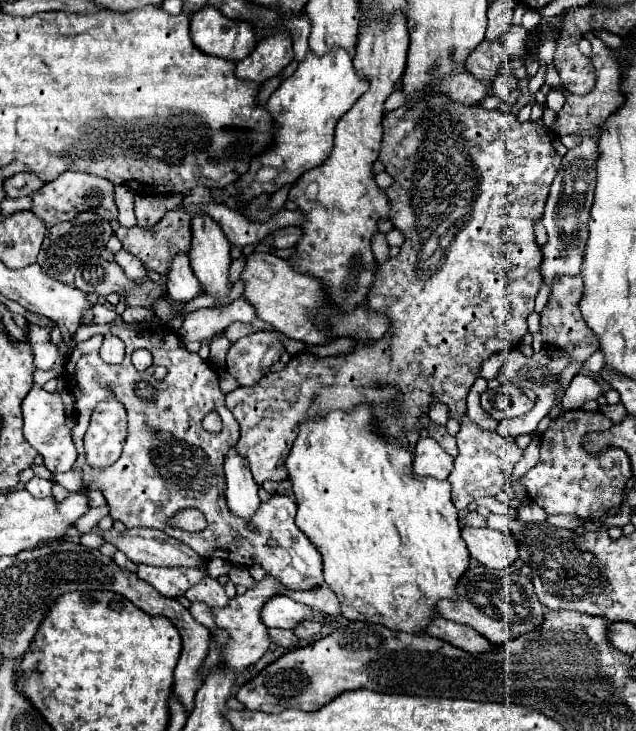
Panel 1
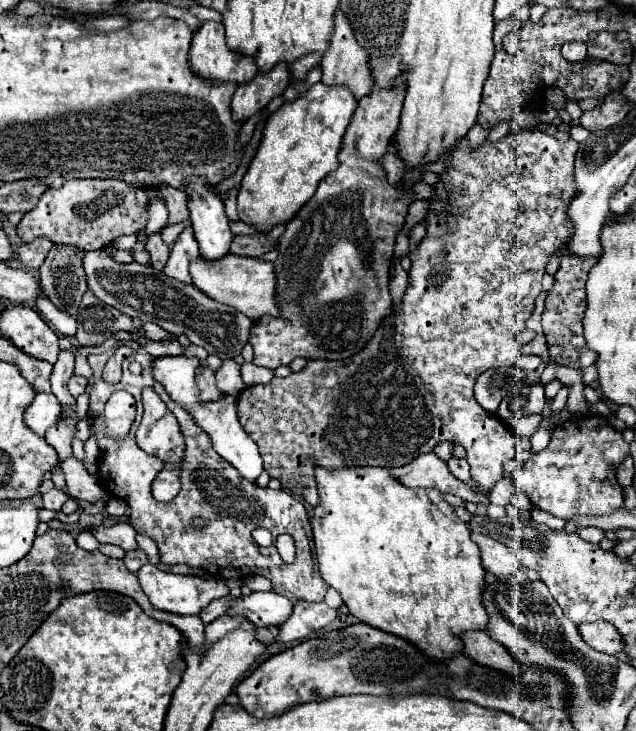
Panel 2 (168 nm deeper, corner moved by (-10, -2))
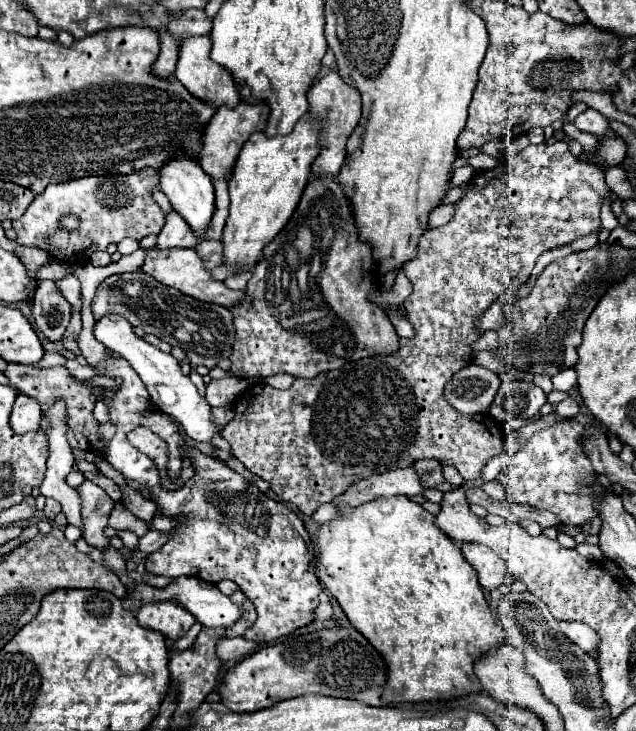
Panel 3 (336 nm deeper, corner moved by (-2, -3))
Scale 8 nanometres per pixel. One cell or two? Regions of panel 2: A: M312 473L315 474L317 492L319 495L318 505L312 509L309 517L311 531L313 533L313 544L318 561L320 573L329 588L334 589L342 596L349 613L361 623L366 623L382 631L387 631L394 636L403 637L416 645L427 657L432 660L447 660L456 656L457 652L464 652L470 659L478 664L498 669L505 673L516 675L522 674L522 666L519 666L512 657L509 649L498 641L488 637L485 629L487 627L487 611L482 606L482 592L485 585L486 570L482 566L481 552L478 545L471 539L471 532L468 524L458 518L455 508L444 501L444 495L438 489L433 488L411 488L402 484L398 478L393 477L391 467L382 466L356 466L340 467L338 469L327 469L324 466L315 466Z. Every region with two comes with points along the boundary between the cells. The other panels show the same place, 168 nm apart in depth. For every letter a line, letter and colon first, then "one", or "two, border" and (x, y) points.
A: two, border (484, 630), (465, 630), (460, 635), (463, 651)

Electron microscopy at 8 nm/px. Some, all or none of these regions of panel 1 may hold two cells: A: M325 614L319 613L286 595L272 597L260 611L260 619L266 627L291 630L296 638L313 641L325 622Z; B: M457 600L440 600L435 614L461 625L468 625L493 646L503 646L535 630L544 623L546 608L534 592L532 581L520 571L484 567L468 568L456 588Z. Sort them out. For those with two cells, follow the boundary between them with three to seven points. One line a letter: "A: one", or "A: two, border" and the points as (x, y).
A: two, border (323, 623), (315, 617), (308, 617), (301, 620), (291, 630)
B: one

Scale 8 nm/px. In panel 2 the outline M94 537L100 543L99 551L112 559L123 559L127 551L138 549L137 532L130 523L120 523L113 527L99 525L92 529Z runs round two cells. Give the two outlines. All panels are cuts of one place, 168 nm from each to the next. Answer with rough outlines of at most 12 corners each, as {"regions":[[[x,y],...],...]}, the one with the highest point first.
{"regions":[[[130,523],[99,525],[92,532],[100,544],[138,549],[137,532]],[[100,544],[99,551],[112,559],[127,553],[118,545]]]}

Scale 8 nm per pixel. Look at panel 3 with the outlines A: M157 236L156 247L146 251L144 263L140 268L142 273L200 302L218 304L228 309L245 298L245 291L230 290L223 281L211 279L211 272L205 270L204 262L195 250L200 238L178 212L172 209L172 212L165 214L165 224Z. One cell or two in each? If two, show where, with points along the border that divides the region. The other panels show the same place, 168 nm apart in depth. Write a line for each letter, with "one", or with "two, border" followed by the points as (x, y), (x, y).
A: two, border (154, 247), (161, 249), (174, 248), (176, 246), (194, 248)

